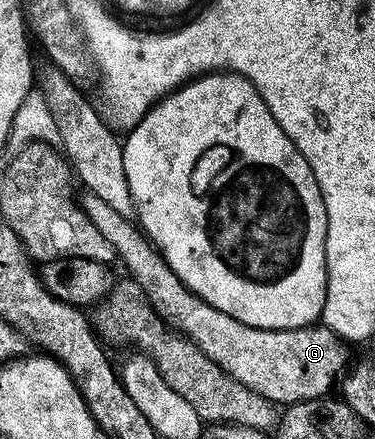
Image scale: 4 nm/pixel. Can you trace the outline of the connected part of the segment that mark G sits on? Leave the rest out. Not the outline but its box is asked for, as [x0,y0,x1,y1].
[81,193,346,404]

